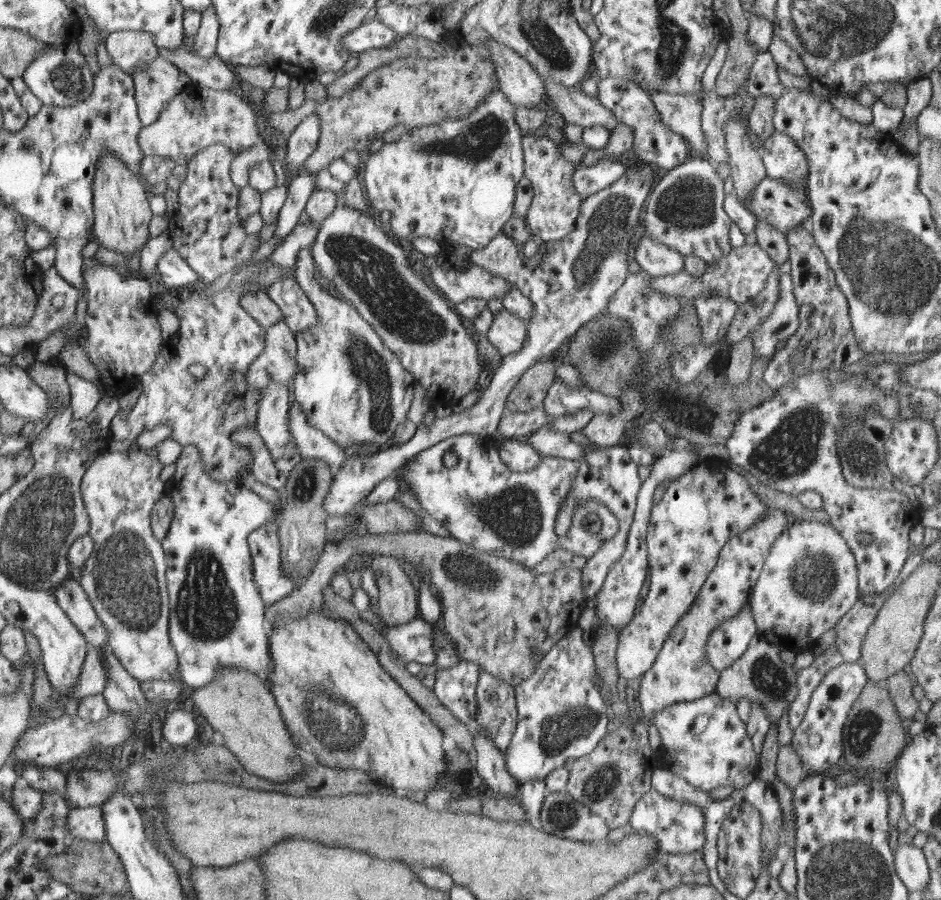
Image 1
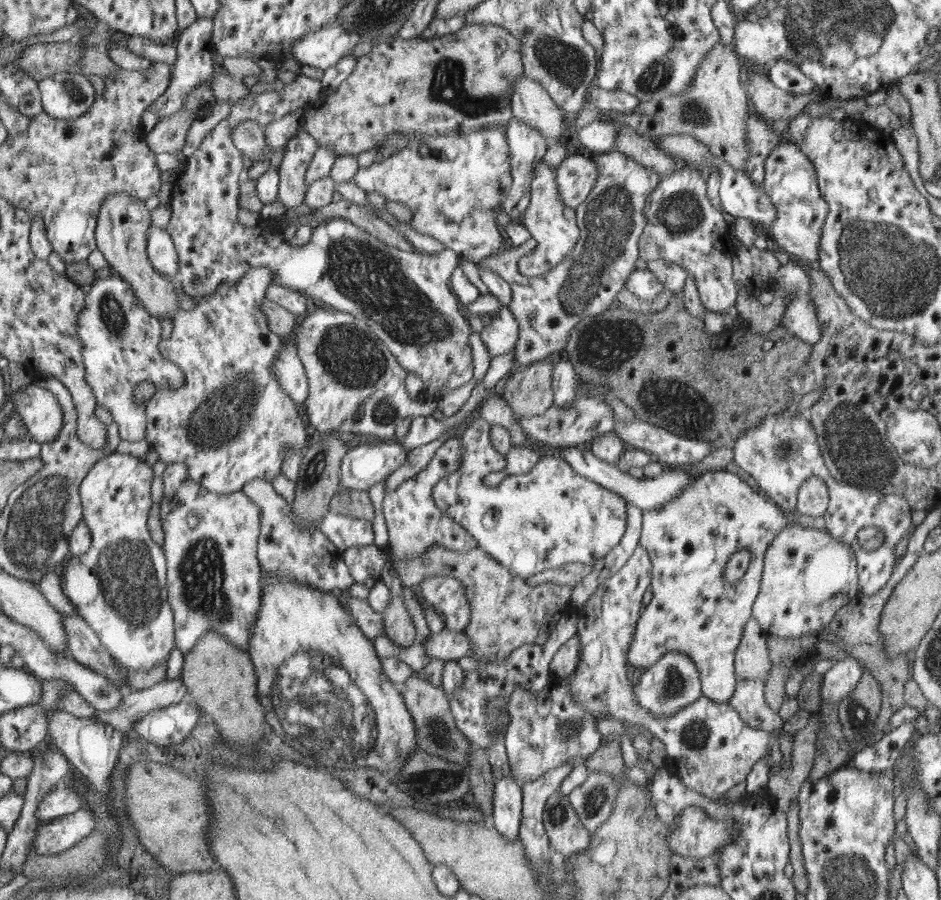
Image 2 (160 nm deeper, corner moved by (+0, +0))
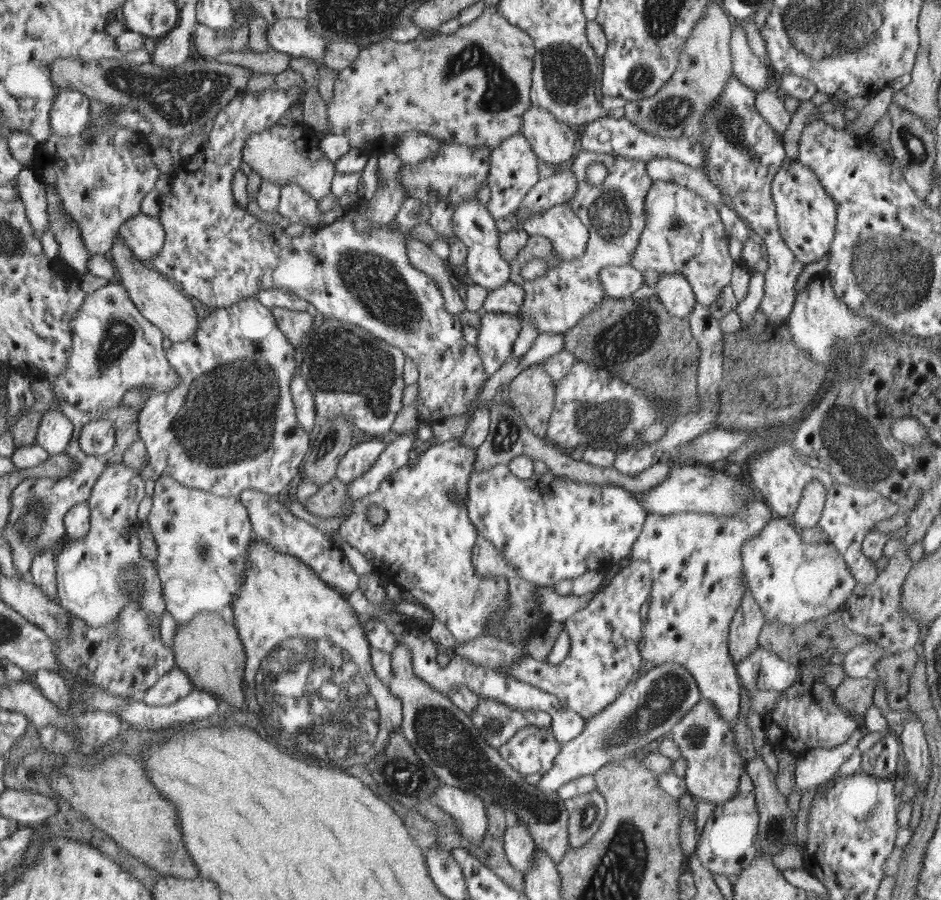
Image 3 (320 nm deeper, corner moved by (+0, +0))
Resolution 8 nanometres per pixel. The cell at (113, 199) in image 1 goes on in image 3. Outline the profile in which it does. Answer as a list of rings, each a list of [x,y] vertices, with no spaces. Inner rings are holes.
[[[119,232],[110,252],[113,255],[110,260],[113,262],[118,276],[121,276],[120,281],[128,291],[129,297],[137,305],[138,310],[150,322],[165,331],[166,338],[170,342],[186,342],[193,338],[197,330],[201,328],[200,318],[198,318],[198,314],[194,310],[194,304],[182,294],[180,287],[176,288],[172,280],[164,280],[164,276],[158,272],[148,270],[142,264],[142,260],[138,259],[137,256],[134,256],[134,252],[130,251],[128,243],[119,236]]]

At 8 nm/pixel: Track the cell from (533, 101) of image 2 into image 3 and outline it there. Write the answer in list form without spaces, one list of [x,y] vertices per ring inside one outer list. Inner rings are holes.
[[[531,104],[524,115],[520,133],[529,140],[543,163],[554,166],[556,172],[569,168],[576,150],[576,136],[570,125],[558,122],[548,110]]]

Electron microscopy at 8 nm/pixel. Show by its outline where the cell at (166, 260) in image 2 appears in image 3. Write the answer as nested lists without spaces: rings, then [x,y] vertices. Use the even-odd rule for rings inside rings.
[[[142,212],[121,226],[119,236],[125,239],[134,256],[142,261],[158,258],[165,244],[165,229],[161,221]]]

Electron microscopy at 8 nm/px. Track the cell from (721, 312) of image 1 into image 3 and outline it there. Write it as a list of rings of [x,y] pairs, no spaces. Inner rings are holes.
[[[654,181],[645,199],[645,217],[641,244],[630,265],[640,273],[654,270],[660,276],[684,275],[698,303],[707,308],[715,303],[724,286],[731,284],[735,262],[729,254],[729,238],[719,208],[677,183]]]

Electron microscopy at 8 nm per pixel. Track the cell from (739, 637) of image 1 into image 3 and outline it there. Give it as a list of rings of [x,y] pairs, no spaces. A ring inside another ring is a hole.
[[[761,497],[751,498],[741,512],[720,518],[713,514],[696,512],[671,515],[650,513],[629,555],[632,561],[648,562],[652,569],[650,610],[642,624],[642,635],[637,642],[642,660],[646,660],[649,666],[672,662],[686,668],[692,674],[701,696],[713,702],[717,713],[731,726],[736,726],[736,718],[740,714],[740,684],[729,651],[728,636],[732,617],[746,594],[745,590],[748,589],[743,574],[741,546],[745,540],[760,534],[768,521],[774,517],[774,512]]]

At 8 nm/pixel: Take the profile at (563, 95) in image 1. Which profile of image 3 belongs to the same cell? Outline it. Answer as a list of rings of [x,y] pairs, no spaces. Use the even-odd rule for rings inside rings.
[[[654,158],[645,165],[653,182],[671,181],[694,191],[716,208],[723,204],[719,189],[710,183],[706,173],[672,158]]]

